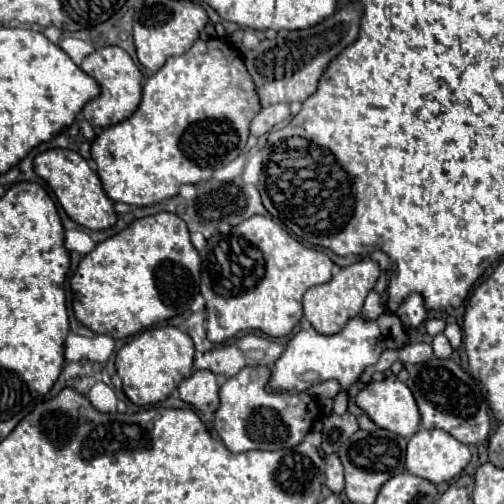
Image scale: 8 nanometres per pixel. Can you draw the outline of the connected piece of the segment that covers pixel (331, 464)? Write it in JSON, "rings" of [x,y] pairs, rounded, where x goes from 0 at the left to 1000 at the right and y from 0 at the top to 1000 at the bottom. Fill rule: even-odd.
{"rings":[[[667,899],[647,907],[647,966],[663,978],[675,982],[683,974],[683,942],[679,942],[679,919]]]}

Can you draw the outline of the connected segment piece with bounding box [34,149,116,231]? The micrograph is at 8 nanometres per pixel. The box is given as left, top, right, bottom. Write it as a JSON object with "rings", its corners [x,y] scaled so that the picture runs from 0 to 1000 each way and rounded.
{"rings":[[[139,296],[87,300],[67,315],[67,339],[99,367],[115,403],[127,411],[135,431],[151,438],[155,446],[194,458],[194,454],[214,454],[230,442],[230,423],[222,415],[226,403],[210,391],[194,347],[179,335],[179,327],[155,304]]]}

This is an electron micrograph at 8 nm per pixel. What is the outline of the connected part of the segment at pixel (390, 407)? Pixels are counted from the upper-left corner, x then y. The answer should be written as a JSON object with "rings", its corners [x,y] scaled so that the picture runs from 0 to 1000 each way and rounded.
{"rings":[[[786,748],[734,756],[706,784],[706,804],[754,847],[794,867],[813,867],[829,855],[833,819],[817,788],[798,788],[806,768]]]}

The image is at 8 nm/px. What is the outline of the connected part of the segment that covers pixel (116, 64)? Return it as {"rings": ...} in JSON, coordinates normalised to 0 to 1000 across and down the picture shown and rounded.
{"rings":[[[198,93],[183,109],[167,113],[159,133],[198,169],[198,188],[175,200],[163,216],[163,228],[179,240],[179,248],[218,252],[254,236],[270,220],[282,192],[282,145],[242,93]]]}

